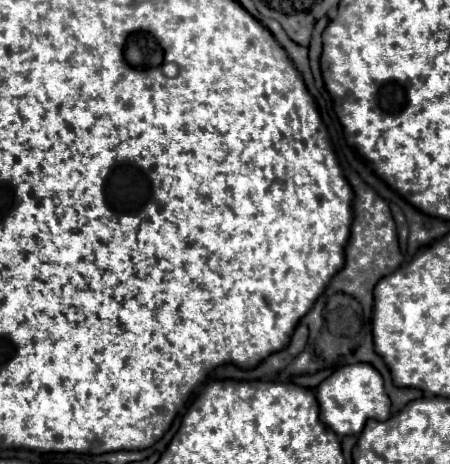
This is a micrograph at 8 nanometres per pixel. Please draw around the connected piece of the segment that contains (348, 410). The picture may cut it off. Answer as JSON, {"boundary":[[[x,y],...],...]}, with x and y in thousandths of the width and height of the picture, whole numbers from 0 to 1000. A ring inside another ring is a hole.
{"boundary":[[[773,784],[751,793],[702,836],[702,858],[711,871],[716,905],[756,940],[800,935],[818,905],[867,901],[867,858],[853,845],[849,810],[822,784]]]}

